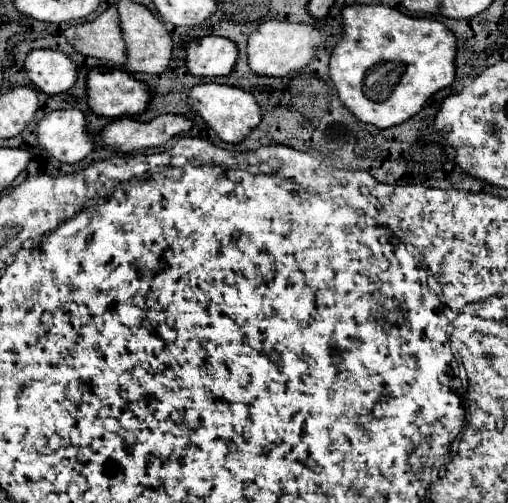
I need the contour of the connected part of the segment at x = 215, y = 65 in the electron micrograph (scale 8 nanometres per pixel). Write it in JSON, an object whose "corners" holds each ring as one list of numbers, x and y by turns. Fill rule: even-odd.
{"corners":[[206,35,186,45,186,67,192,75,228,75,238,59,238,49,230,39]]}

